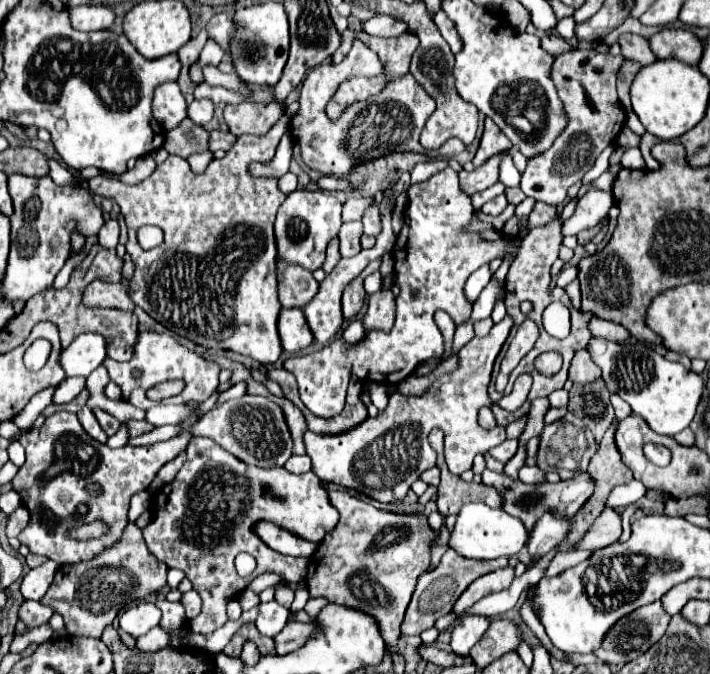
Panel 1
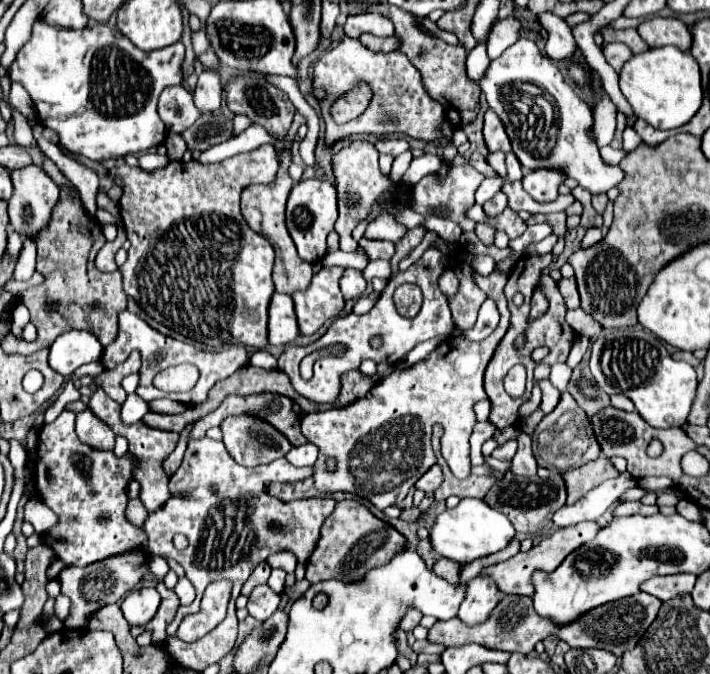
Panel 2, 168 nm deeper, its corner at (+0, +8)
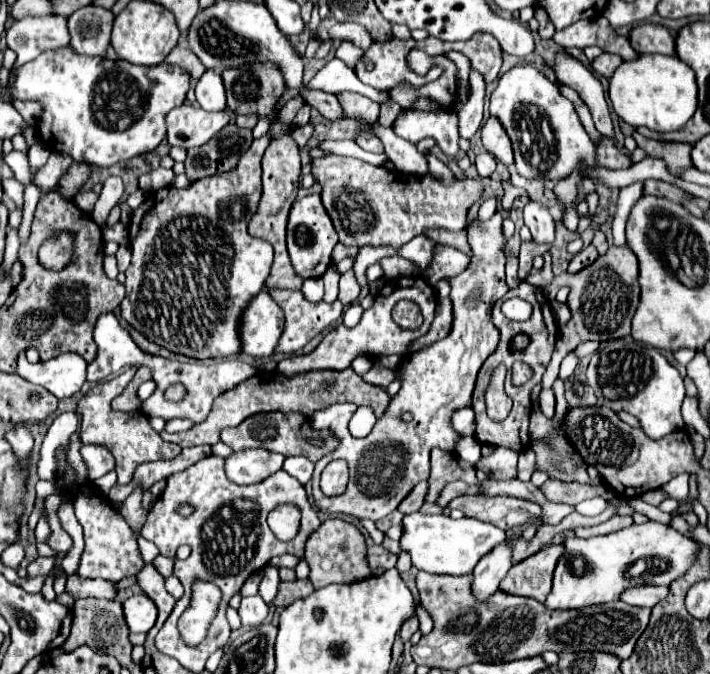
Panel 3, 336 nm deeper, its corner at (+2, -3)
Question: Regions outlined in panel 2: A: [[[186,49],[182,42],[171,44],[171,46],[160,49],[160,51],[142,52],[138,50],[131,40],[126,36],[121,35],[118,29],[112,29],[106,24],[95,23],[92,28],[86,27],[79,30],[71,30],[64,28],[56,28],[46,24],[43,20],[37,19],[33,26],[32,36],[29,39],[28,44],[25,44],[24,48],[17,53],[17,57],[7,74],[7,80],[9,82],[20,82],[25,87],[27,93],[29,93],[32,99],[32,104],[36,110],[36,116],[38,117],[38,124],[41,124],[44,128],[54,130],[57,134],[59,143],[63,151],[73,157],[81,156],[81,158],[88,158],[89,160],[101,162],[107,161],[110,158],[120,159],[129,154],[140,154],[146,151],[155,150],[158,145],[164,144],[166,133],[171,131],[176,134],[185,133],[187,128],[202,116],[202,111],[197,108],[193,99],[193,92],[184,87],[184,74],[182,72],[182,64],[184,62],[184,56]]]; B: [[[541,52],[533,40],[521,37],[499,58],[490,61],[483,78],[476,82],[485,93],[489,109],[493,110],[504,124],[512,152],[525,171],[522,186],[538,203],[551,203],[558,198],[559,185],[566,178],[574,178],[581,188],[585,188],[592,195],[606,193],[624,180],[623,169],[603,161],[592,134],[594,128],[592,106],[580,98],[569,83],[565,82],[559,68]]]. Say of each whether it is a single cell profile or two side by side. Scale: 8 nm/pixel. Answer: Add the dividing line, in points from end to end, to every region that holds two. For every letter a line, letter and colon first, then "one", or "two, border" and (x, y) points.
A: two, border (182, 84), (168, 86), (158, 96), (157, 113), (167, 131)
B: two, border (525, 172), (532, 169), (545, 168), (547, 170), (558, 170), (566, 177)

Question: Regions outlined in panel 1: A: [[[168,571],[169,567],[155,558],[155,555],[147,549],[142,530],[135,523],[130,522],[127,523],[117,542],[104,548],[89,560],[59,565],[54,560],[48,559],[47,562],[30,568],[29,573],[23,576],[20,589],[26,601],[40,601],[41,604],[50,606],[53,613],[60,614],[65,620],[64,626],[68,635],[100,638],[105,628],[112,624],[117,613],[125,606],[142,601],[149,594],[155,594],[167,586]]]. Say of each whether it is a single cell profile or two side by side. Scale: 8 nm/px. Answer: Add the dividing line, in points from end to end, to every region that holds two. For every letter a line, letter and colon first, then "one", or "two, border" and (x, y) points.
A: two, border (59, 565), (53, 574), (50, 585), (40, 600)

